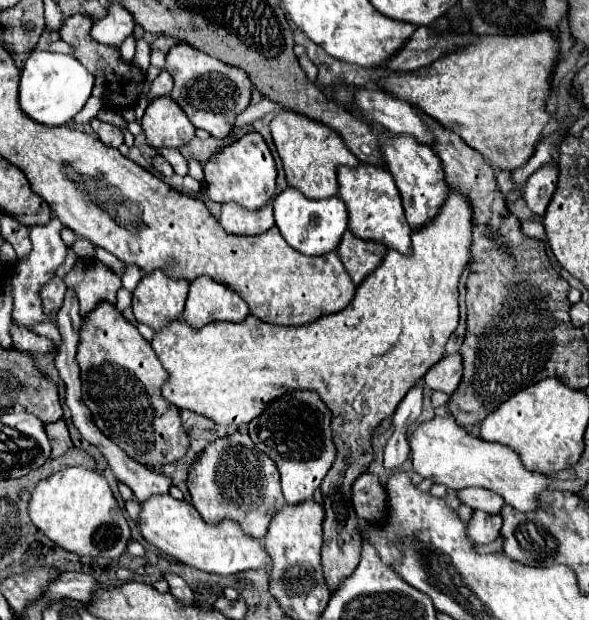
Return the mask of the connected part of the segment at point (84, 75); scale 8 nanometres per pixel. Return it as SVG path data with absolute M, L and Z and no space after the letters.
M33 50L27 58L19 80L19 106L35 122L45 126L65 126L87 102L93 90L93 76L71 54L53 54Z

